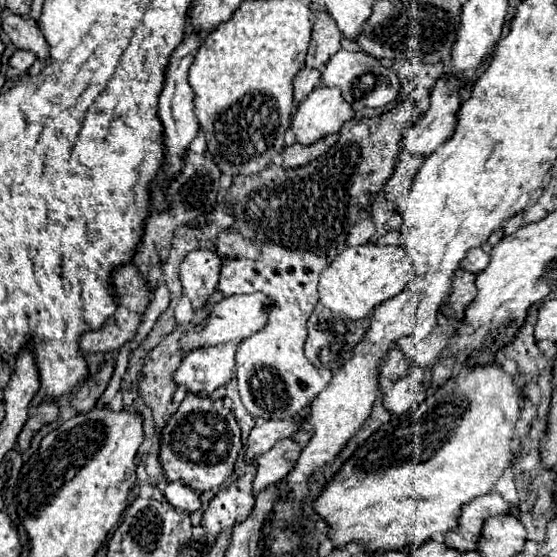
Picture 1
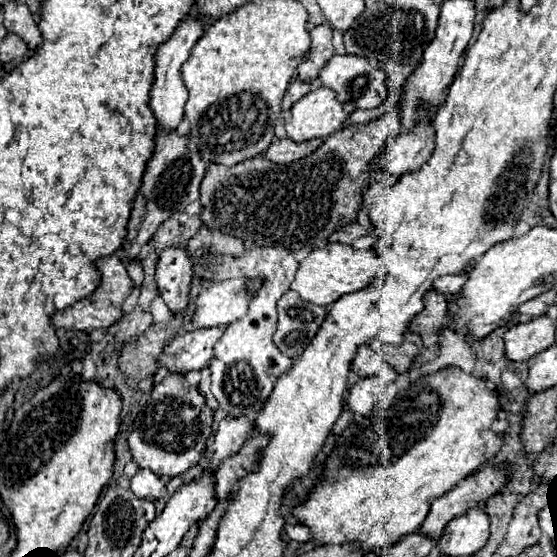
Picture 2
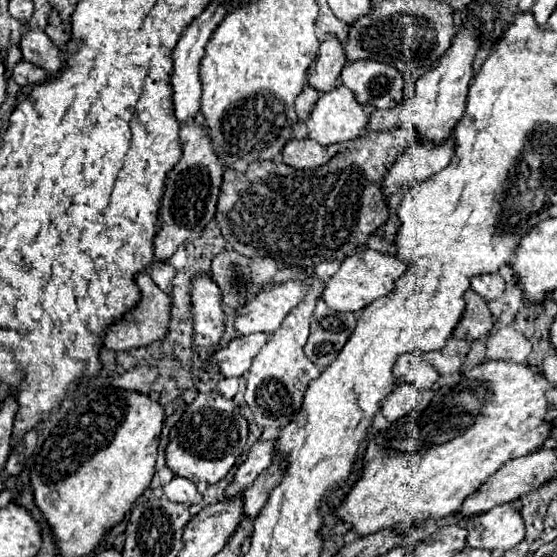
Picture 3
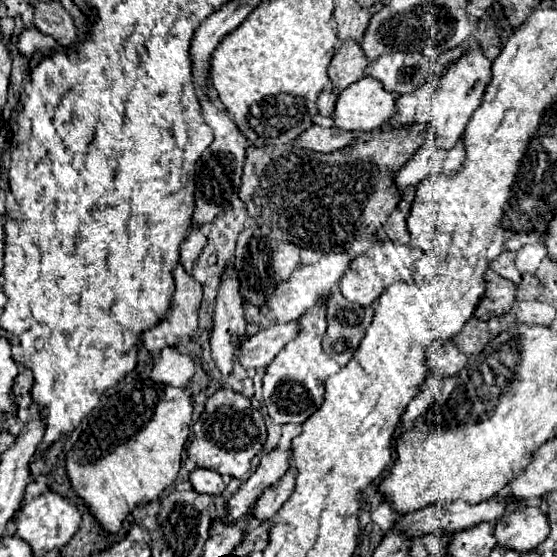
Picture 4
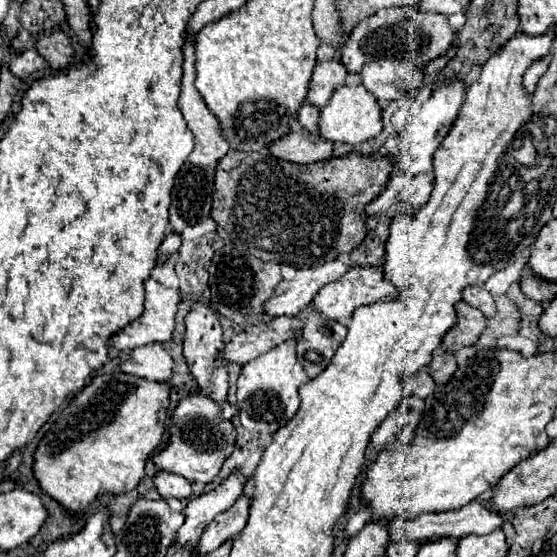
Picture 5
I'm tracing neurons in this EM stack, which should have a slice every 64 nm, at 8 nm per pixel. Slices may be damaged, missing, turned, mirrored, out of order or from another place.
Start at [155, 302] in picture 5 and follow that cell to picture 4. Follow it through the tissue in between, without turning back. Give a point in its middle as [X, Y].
[183, 322]

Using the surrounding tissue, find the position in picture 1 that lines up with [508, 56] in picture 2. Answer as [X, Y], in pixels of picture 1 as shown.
[541, 52]

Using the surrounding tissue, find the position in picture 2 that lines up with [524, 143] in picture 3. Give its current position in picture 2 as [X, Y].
[503, 149]

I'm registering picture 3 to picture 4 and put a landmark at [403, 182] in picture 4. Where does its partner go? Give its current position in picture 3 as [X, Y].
[387, 200]

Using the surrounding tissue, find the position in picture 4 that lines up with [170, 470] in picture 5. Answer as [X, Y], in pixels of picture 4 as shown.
[204, 465]

